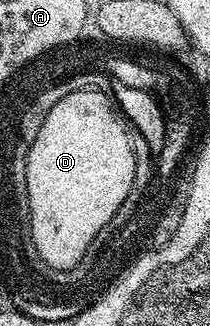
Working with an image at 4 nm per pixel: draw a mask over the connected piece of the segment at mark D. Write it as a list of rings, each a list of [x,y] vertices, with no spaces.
[[[100,91],[73,93],[44,119],[40,135],[36,135],[27,157],[27,193],[30,204],[30,238],[35,254],[41,261],[53,269],[74,269],[76,263],[84,259],[84,251],[96,237],[96,233],[124,203],[133,183],[130,181],[130,169],[134,165],[128,155],[126,136],[121,135],[120,127],[112,122],[113,104],[110,97],[100,95]]]

